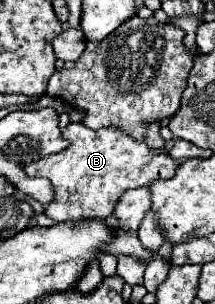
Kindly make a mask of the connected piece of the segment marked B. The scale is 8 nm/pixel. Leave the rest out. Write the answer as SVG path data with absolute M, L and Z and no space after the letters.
M72 122L66 126L64 134L70 140L66 150L22 166L28 176L42 176L52 182L54 200L44 208L44 214L54 222L108 218L126 190L148 186L154 180L172 178L178 168L178 162L166 152L152 152L146 144L134 142L116 128L90 130L80 122Z

